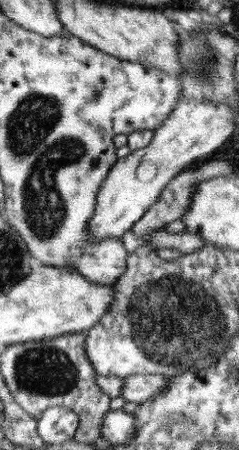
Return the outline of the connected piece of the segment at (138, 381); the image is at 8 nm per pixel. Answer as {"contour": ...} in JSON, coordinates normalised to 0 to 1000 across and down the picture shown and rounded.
{"contour":[[[582,831],[540,833],[515,840],[515,862],[506,862],[506,882],[523,891],[556,896],[598,896],[632,880],[657,876],[682,858],[699,858],[715,836],[665,831]]]}

